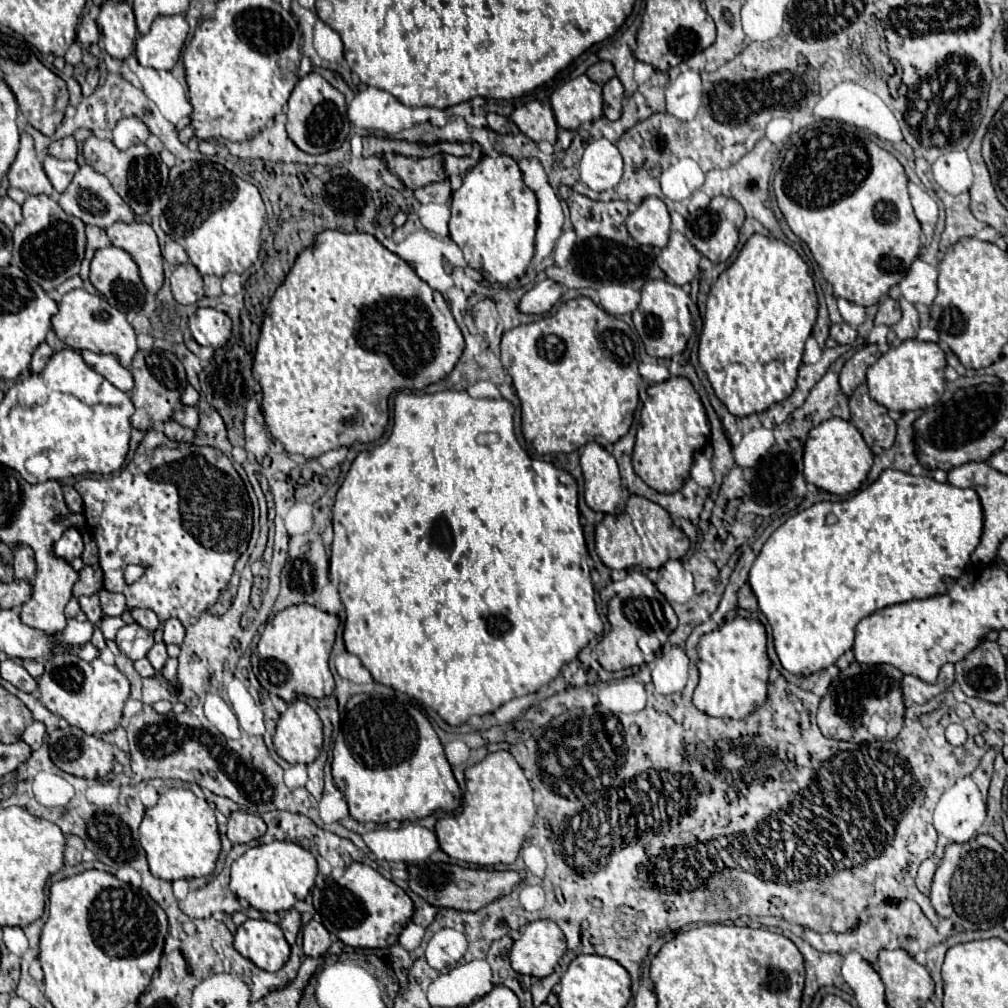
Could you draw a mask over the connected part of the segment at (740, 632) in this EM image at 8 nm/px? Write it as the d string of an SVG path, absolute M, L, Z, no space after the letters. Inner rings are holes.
M734 617L698 643L700 683L694 691L694 705L712 717L742 719L766 701L770 659L766 653L766 629L754 617Z

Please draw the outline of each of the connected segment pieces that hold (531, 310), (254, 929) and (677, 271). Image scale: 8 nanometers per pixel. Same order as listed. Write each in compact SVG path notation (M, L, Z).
M544 279L522 295L522 299L518 301L518 309L520 313L526 313L526 315L542 315L554 307L560 295L562 295L560 285L552 279Z
M246 919L236 935L234 949L264 971L278 971L290 957L282 929L266 919Z
M672 231L670 241L656 257L656 263L672 283L684 285L690 283L700 273L698 269L700 257L702 257L700 251L696 251L696 247L682 233Z

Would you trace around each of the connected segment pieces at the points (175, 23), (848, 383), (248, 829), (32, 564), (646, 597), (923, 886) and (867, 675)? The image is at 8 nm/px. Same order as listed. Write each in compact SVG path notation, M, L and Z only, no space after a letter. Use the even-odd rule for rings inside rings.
M184 15L156 17L152 29L136 39L136 57L140 65L170 71L188 37L188 23Z
M866 345L862 351L856 351L840 371L840 385L846 395L850 395L858 385L866 381L866 369L890 349L890 345Z
M236 811L228 817L228 833L226 835L232 841L232 845L248 843L252 839L262 837L264 833L266 833L266 825L260 815Z
M16 545L14 549L14 573L16 579L32 581L36 575L36 559L28 545Z
M628 569L626 577L612 583L614 595L608 599L608 621L610 621L610 633L601 637L596 649L598 649L599 663L608 671L620 671L624 667L642 665L644 653L638 647L638 639L644 633L654 633L660 643L668 639L672 629L676 627L676 615L664 595L656 589L656 585L638 569Z
M926 859L920 869L918 869L918 877L916 877L916 887L920 893L928 895L930 893L930 885L932 885L932 879L934 879L934 871L936 871L936 865L934 861Z
M854 661L832 683L818 709L818 727L826 737L842 741L892 741L904 723L904 699L900 693L904 673L894 665L864 665Z

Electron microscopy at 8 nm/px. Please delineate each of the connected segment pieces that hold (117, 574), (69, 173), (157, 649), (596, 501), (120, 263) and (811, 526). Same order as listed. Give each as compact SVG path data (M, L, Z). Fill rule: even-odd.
M148 429L144 433L144 439L140 441L132 461L120 469L118 473L114 473L112 477L108 479L94 479L94 477L84 477L80 481L74 483L74 489L82 495L84 499L84 517L86 517L86 525L88 525L88 531L92 533L96 545L98 545L98 559L100 559L100 567L104 571L104 587L108 591L116 591L116 593L122 593L126 597L126 605L130 609L136 609L136 607L146 607L146 609L152 609L160 623L176 617L182 621L184 627L190 627L194 625L200 615L216 603L220 591L228 585L230 577L232 577L232 571L234 571L234 563L238 561L238 557L246 551L246 545L248 545L248 539L250 539L250 533L252 533L252 505L250 505L250 497L246 493L246 487L240 479L240 475L234 471L232 467L232 461L220 453L218 449L212 449L212 447L196 447L196 445L190 445L190 443L184 443L184 441L172 441L168 439L162 431L156 431L156 429ZM128 565L146 565L146 571L144 575L134 581L134 583L126 583L126 577L124 577L124 571Z
M50 153L44 155L44 171L50 179L50 183L54 185L54 189L58 193L62 193L66 189L66 185L72 181L74 173L78 171L78 163L76 161L60 161L56 157L52 157Z
M164 641L154 643L154 647L152 647L152 649L150 649L150 653L148 653L148 659L150 659L152 667L156 669L156 673L160 673L160 669L162 669L164 661L168 659L168 653L166 653L166 645L164 645Z
M590 441L580 453L580 467L584 473L584 499L594 511L620 515L626 509L628 491L620 483L618 463L602 445Z
M114 245L104 247L104 249L98 249L98 251L94 253L88 279L90 279L90 283L96 287L96 291L100 293L100 297L102 297L104 301L108 301L112 307L120 309L122 313L142 311L144 301L146 301L146 295L148 295L148 289L146 289L146 285L144 285L144 281L142 281L142 277L140 277L140 271L138 271L136 261L134 261L132 255L126 253L124 249L118 249L118 247L114 247Z
M884 469L880 473L880 477L856 491L854 495L850 495L848 499L842 499L842 501L820 501L796 515L792 515L784 525L780 525L770 537L768 541L764 543L760 555L756 557L752 569L750 569L750 585L758 597L758 607L760 611L768 617L770 625L772 625L772 631L774 631L774 647L776 647L776 653L782 661L782 667L792 671L792 673L814 673L818 669L824 669L832 663L836 663L836 659L840 655L844 655L848 649L852 649L854 645L854 627L860 619L868 617L870 613L882 609L882 607L888 607L888 605L896 605L896 603L906 603L906 601L914 601L914 599L928 599L928 597L934 597L934 595L944 595L948 591L946 587L946 581L944 579L952 579L952 581L958 581L964 573L966 573L966 567L970 565L970 555L974 553L976 545L980 545L980 537L982 537L982 529L984 529L984 511L982 511L982 503L980 503L980 497L974 489L958 489L950 483L940 483L932 477L926 477L926 475L912 475L912 473L906 473L906 471L898 471L898 469ZM828 513L832 513L836 517L836 523L826 523L826 517Z

